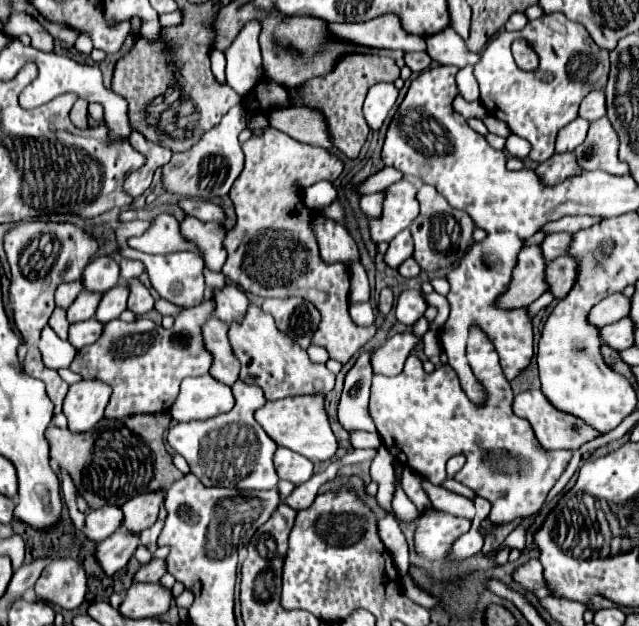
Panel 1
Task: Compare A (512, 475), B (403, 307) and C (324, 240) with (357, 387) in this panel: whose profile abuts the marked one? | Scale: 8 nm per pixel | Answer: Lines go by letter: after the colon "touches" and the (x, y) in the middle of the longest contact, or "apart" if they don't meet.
A: touches (368, 405)
B: apart
C: apart

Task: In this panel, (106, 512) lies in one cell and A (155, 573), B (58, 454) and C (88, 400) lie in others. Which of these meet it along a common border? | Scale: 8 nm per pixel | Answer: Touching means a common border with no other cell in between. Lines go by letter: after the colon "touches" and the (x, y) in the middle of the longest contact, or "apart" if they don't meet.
A: apart
B: touches (106, 504)
C: apart

